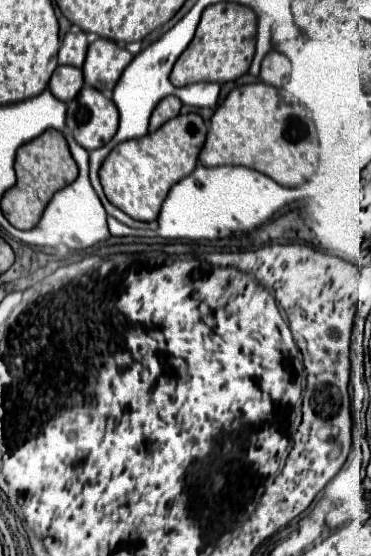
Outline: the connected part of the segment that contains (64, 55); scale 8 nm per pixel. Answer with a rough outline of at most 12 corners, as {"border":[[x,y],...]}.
{"border":[[68,32],[58,64],[82,68],[88,52],[86,34]]}

